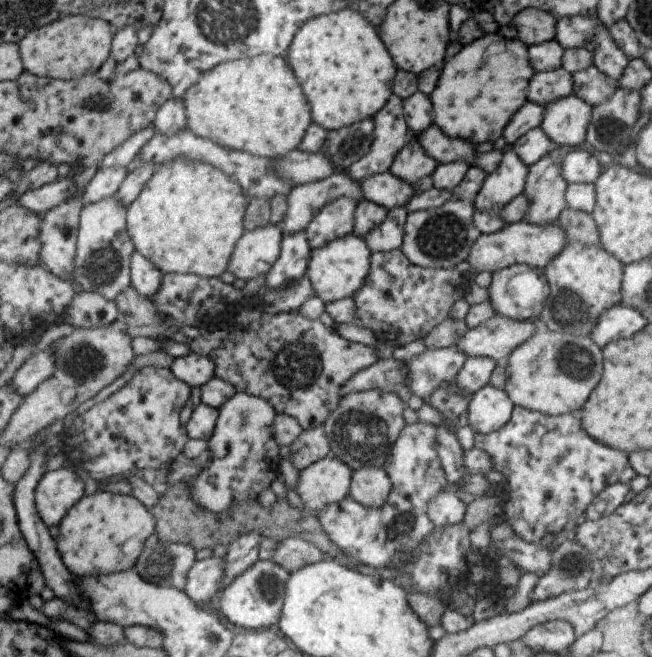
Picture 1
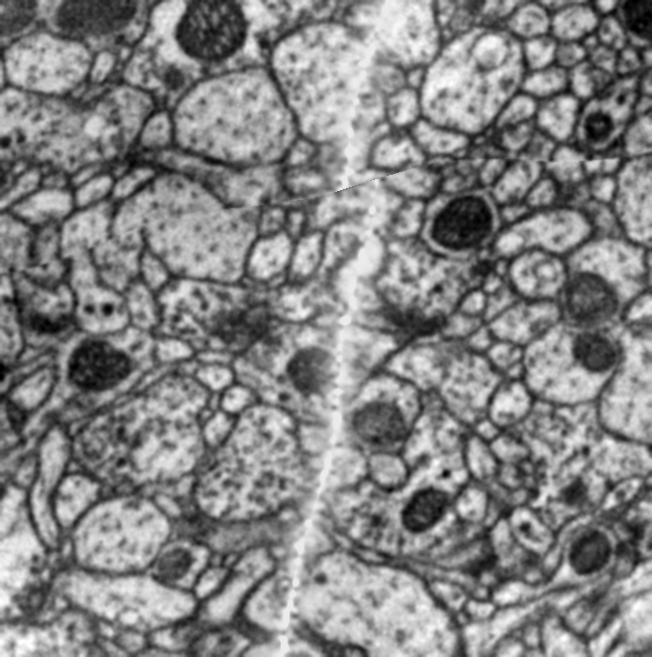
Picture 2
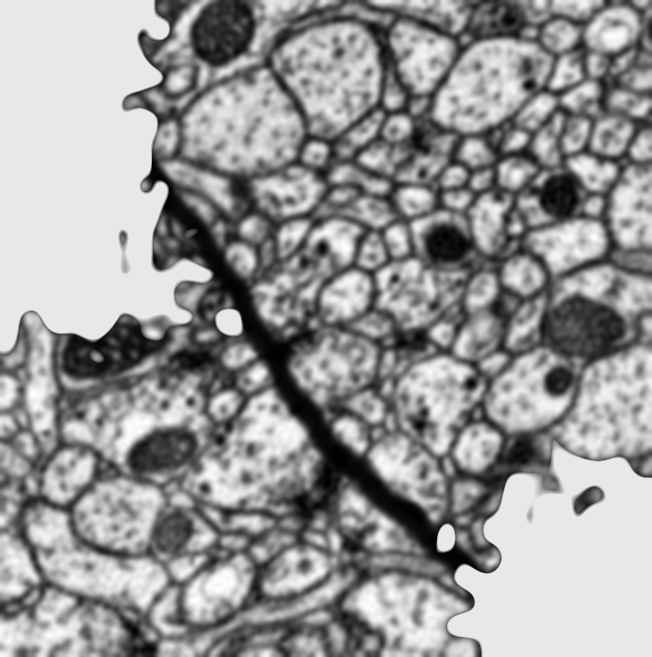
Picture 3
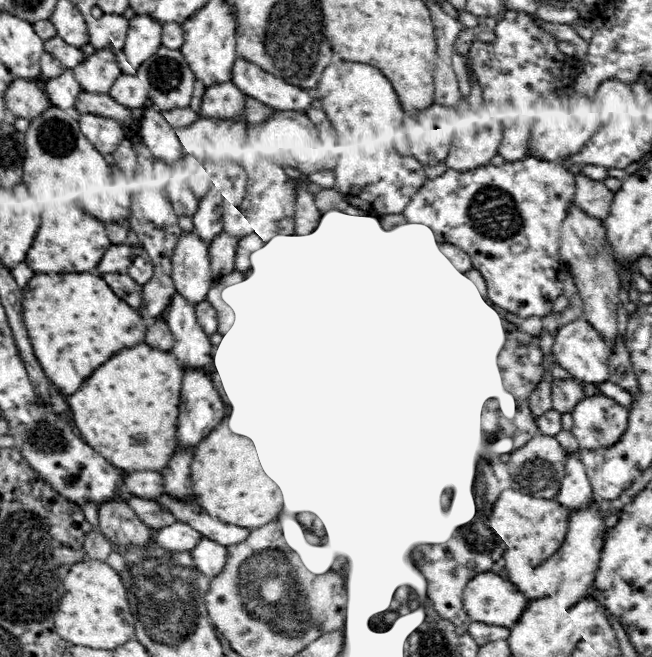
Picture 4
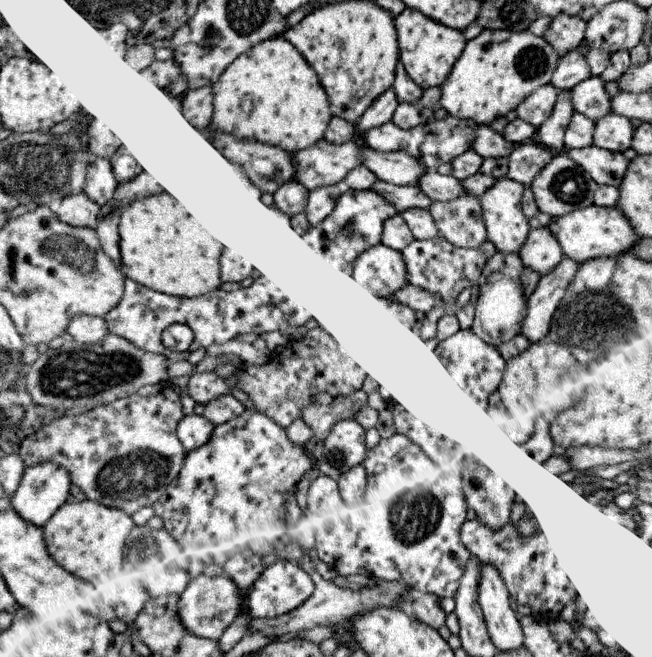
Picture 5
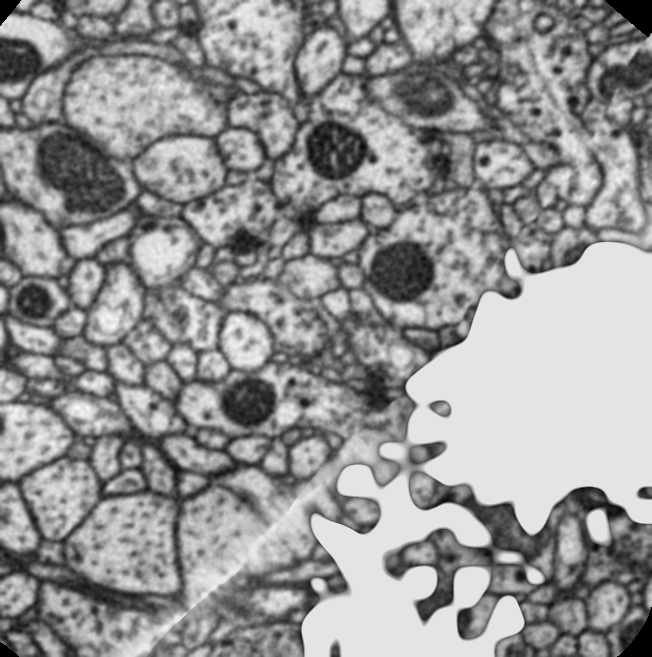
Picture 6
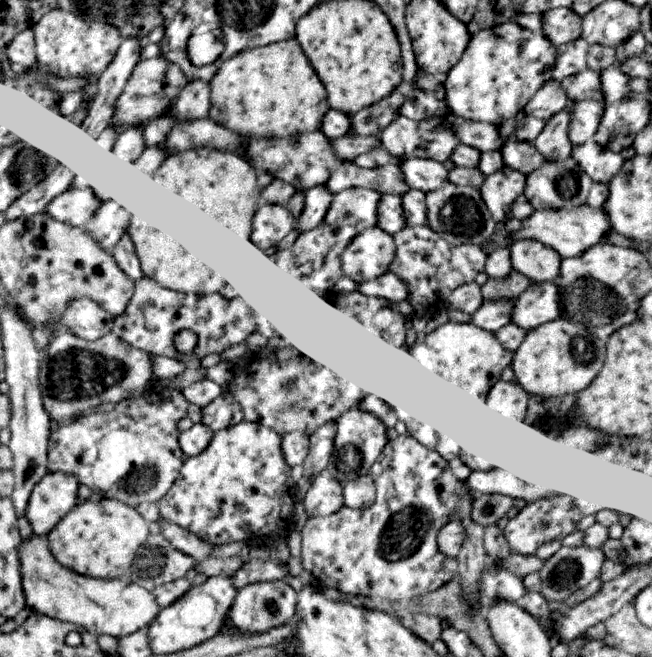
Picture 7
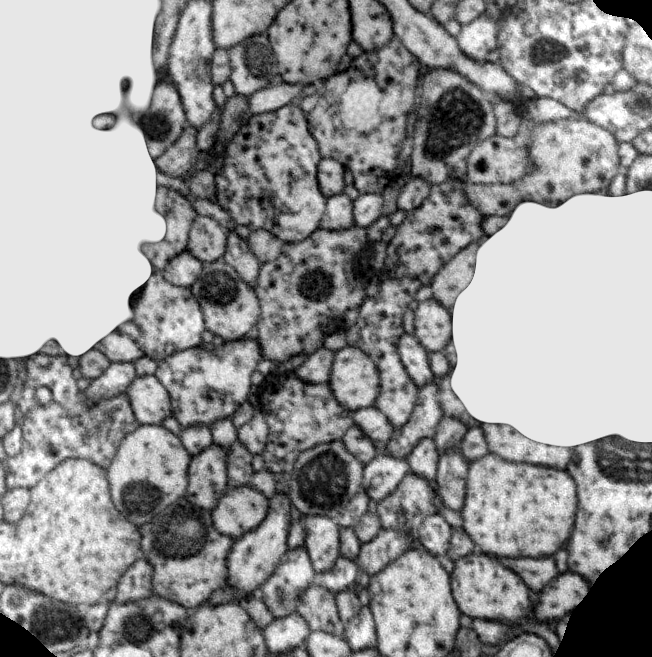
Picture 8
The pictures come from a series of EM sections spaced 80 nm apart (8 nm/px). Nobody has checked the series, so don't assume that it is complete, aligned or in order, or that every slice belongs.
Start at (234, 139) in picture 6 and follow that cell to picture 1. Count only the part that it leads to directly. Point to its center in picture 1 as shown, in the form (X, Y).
(489, 410)

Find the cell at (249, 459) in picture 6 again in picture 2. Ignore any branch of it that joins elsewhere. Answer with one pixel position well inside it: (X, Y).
(306, 255)

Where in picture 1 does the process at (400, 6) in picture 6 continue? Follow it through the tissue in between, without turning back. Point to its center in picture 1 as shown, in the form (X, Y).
(363, 621)

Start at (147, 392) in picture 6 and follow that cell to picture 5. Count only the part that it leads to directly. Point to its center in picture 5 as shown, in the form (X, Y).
(400, 169)

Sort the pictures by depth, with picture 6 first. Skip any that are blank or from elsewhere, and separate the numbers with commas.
6, 4, 5, 3, 7, 8, 2, 1

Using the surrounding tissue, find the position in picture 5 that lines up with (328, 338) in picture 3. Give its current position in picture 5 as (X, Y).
(321, 344)

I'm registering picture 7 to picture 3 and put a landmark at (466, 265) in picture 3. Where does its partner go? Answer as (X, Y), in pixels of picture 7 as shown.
(486, 239)

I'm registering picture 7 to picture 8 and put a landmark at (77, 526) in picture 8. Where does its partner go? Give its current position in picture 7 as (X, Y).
(648, 378)

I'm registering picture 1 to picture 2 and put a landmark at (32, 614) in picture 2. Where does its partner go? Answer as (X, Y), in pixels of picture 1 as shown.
(18, 608)

